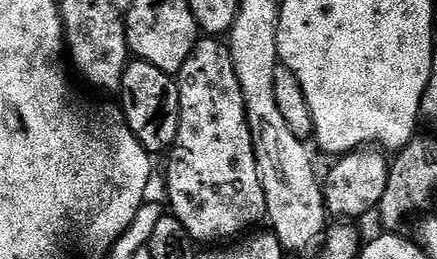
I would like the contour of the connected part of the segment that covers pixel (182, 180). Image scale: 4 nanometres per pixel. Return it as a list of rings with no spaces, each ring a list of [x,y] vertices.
[[[220,38],[197,39],[175,82],[180,95],[180,117],[178,138],[166,156],[167,207],[186,226],[193,240],[231,241],[252,230],[247,228],[263,221],[268,211],[262,178],[258,178],[254,142],[246,122],[242,86],[238,86],[234,58],[230,58],[227,43]]]

